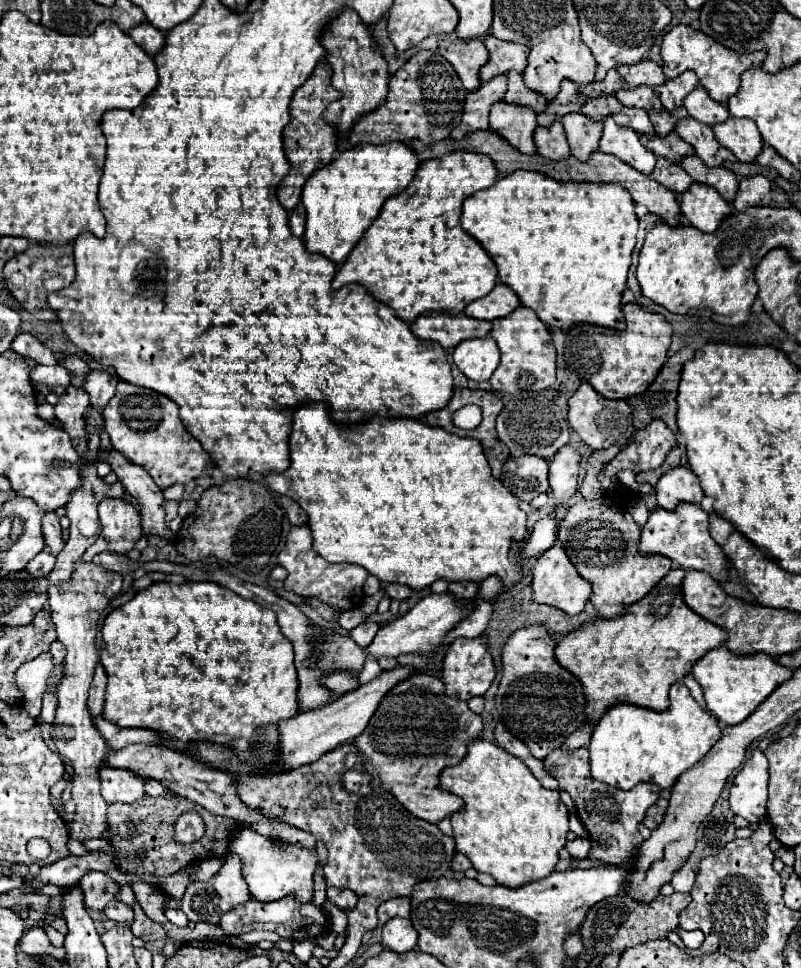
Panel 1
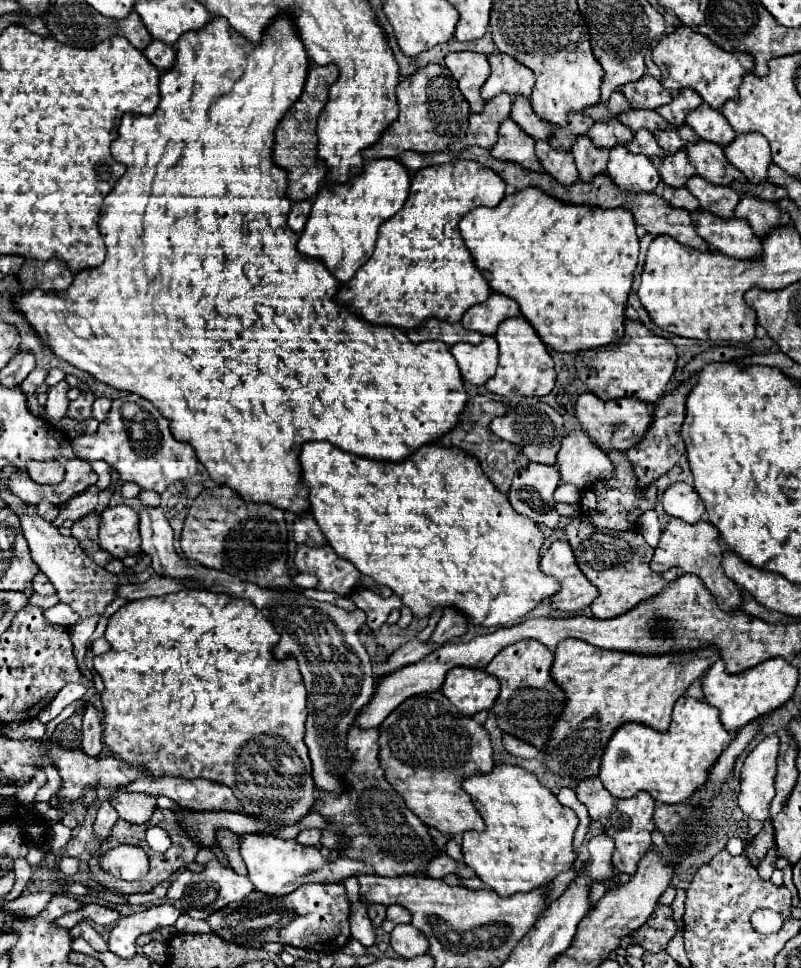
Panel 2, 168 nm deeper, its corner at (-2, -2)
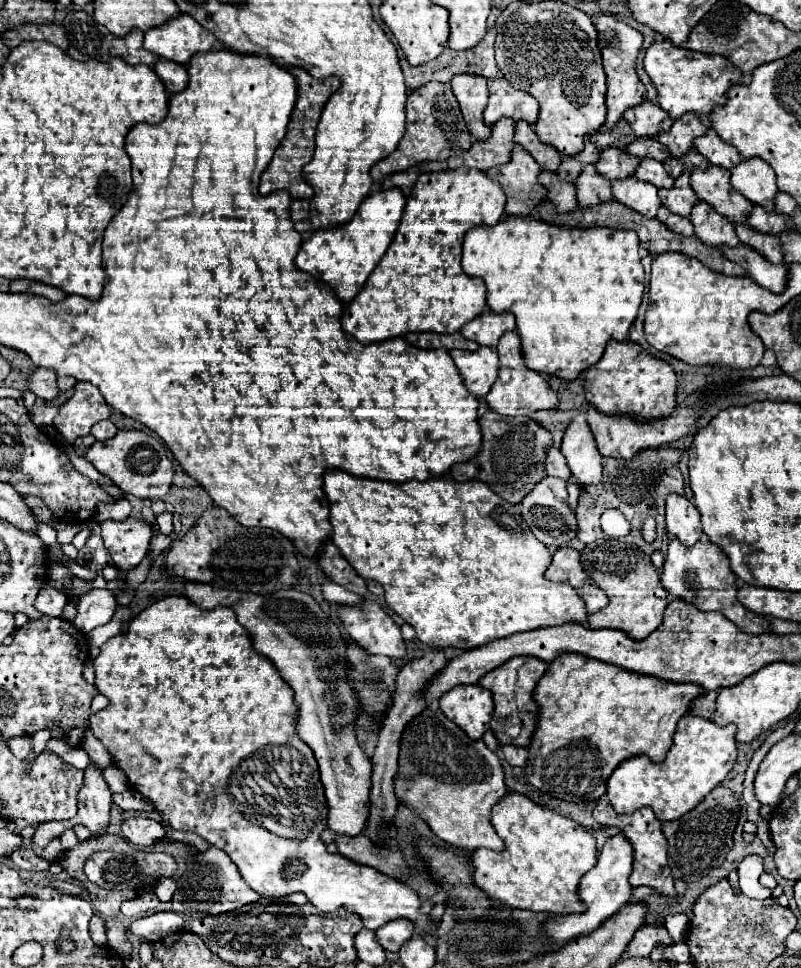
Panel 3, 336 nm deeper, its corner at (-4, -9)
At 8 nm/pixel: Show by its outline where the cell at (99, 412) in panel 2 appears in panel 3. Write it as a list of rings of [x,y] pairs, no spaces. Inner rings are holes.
[[[99,421],[99,423],[91,429],[91,435],[93,435],[97,441],[107,441],[107,439],[111,439],[115,433],[117,433],[117,427],[115,427],[111,421]]]

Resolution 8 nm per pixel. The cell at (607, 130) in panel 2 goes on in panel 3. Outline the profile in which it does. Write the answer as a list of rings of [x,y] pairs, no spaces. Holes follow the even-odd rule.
[[[609,147],[601,153],[595,169],[599,171],[599,175],[607,177],[609,181],[615,181],[615,179],[627,179],[627,175],[633,175],[637,165],[639,165],[637,157],[627,155],[615,147]]]

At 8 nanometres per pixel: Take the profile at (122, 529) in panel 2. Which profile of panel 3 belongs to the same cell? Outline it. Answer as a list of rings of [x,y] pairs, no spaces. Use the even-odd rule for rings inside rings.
[[[127,517],[125,521],[103,521],[101,537],[105,541],[105,549],[111,555],[111,561],[117,569],[129,571],[135,569],[151,541],[151,525],[137,521],[135,517]]]

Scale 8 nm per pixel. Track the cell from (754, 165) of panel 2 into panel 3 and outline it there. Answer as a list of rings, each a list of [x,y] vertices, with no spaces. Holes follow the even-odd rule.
[[[759,159],[741,161],[731,171],[731,185],[753,205],[761,205],[765,211],[775,209],[777,185],[775,185],[775,173],[771,171],[771,165]]]

